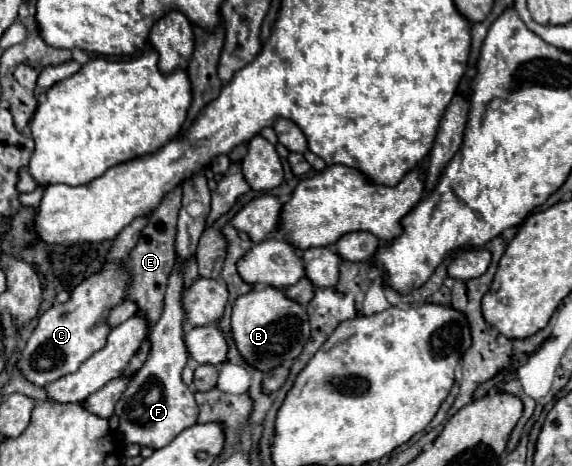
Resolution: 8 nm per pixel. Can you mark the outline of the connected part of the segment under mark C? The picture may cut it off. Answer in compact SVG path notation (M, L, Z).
M151 212L147 216L135 218L129 226L125 226L125 230L121 230L121 234L115 238L115 244L109 252L109 262L103 266L103 270L99 274L93 274L93 276L85 278L83 282L79 282L71 290L69 302L53 304L39 318L39 324L33 330L33 334L29 336L29 340L21 352L21 360L17 362L19 372L29 382L43 388L43 386L55 382L57 378L75 372L93 352L97 352L99 348L105 346L105 338L111 332L111 328L105 324L105 318L113 306L123 302L125 288L129 282L129 276L123 270L121 262L129 256L129 252L137 244L141 230L149 222L149 216L151 216Z

